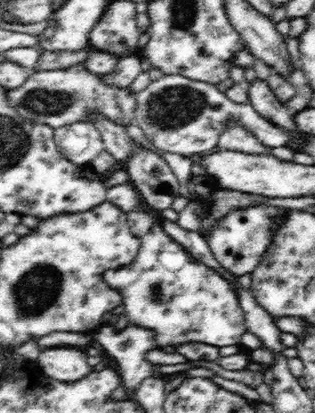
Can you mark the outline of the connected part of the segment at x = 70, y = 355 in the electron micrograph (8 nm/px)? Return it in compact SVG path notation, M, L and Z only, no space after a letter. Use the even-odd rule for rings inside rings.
M59 346L41 349L36 360L39 369L51 379L61 383L81 381L91 373L84 348Z

